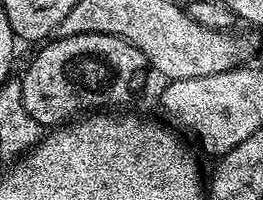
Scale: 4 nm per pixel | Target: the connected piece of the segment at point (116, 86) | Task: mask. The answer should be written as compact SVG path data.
M109 34L53 37L37 50L19 81L26 112L43 128L59 128L85 112L127 107L136 77L146 70L142 52L134 44Z

